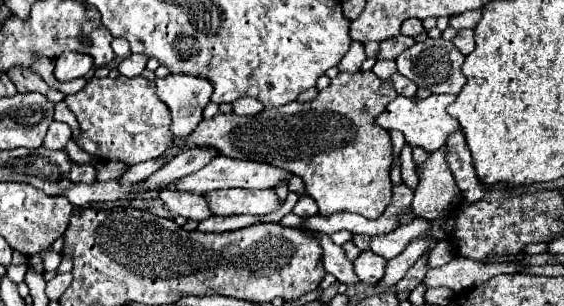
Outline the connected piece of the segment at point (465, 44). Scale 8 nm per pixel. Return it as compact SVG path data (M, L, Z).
M461 29L461 31L457 31L457 35L455 35L455 39L453 39L453 45L455 45L463 55L469 55L469 53L475 49L473 29Z

